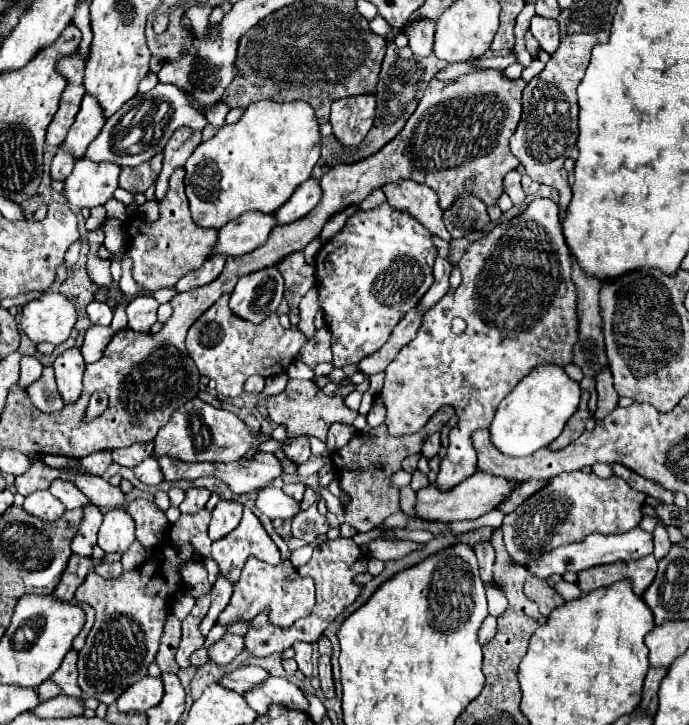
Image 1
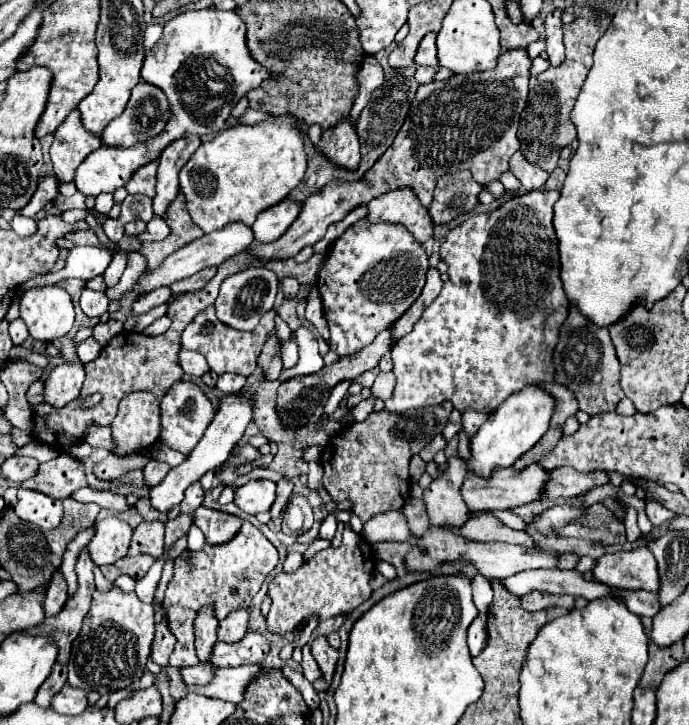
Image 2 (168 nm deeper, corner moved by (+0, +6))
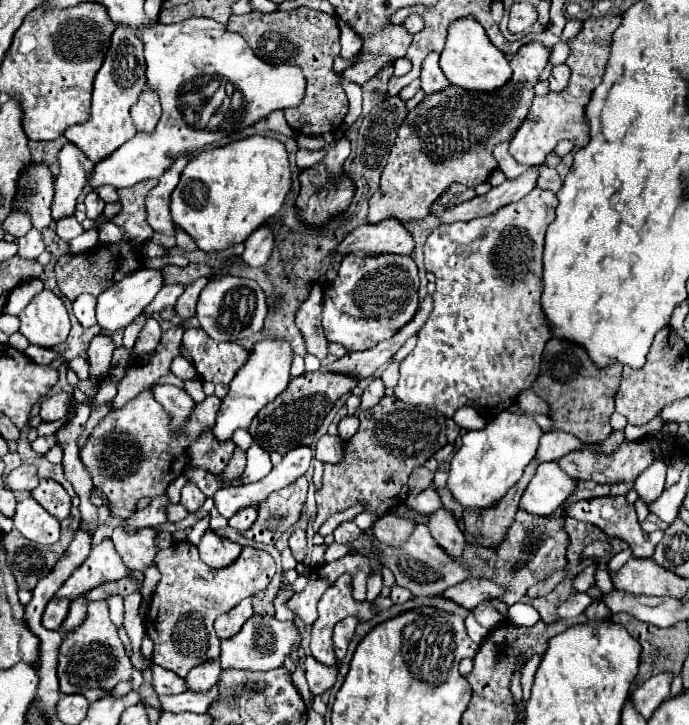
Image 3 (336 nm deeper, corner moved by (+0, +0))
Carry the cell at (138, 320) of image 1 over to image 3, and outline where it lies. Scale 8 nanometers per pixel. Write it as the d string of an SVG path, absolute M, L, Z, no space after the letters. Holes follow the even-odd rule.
M167 285L167 287L163 287L159 293L157 293L157 297L153 299L153 303L147 307L147 313L157 313L157 311L161 311L161 307L165 307L165 305L171 305L173 307L173 303L179 299L179 295L185 291L185 285Z

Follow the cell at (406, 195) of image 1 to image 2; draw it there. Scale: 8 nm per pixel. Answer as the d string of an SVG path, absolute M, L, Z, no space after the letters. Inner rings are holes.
M399 187L387 191L367 203L369 221L391 221L403 223L419 243L433 237L433 219L429 211L421 205L419 197L409 187Z

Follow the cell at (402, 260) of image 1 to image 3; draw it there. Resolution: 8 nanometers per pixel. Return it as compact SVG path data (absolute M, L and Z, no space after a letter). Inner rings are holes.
M347 255L341 261L339 275L331 287L325 289L323 297L323 333L329 343L339 343L347 351L365 351L377 343L391 339L401 327L405 327L417 311L417 289L419 275L417 265L411 257L377 255L375 259L363 259L363 255Z

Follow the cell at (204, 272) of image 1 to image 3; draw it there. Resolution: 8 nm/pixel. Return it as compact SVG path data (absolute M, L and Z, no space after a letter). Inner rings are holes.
M201 277L197 281L193 281L185 291L183 295L177 299L175 303L175 313L181 317L181 321L187 321L195 315L195 299L199 297L199 291L203 289L203 283L207 283L207 277Z

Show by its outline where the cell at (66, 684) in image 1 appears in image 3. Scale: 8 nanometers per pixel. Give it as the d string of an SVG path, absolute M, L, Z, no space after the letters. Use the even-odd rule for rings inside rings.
M83 597L83 599L75 599L75 603L71 603L71 607L69 607L67 619L65 619L63 625L61 625L61 633L65 635L67 631L71 631L71 629L75 629L79 623L83 623L85 613L87 613L87 601L85 601L85 597Z

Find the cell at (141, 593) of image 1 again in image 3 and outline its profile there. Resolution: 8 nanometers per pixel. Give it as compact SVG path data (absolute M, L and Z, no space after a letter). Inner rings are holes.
M95 601L87 605L87 619L65 635L57 657L57 677L61 693L81 693L87 689L111 691L119 681L131 679L131 661L123 649L117 635L117 627L109 619L109 609L105 601Z

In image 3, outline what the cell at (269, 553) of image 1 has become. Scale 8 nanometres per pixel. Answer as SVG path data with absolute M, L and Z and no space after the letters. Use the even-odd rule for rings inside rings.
M175 541L169 549L159 551L155 561L157 561L157 567L161 573L161 581L157 583L157 589L155 589L151 603L149 603L149 609L147 609L145 631L153 641L153 657L151 657L153 663L177 673L179 677L185 677L193 667L197 667L205 661L219 659L219 637L213 629L213 621L221 613L231 611L241 599L251 597L257 591L265 589L275 575L275 561L271 559L271 555L267 551L259 551L259 549L251 549L251 547L245 547L241 551L239 559L231 567L225 567L219 571L211 571L199 559L197 547L189 541Z

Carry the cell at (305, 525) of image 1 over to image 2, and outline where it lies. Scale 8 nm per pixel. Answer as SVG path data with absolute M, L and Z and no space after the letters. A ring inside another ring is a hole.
M327 515L327 517L319 523L319 537L321 537L321 539L333 539L335 529L337 529L337 519L335 519L335 515Z

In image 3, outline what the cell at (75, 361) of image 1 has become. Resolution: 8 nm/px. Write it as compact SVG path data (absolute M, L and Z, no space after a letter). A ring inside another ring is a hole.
M65 391L59 393L59 395L47 397L41 403L41 411L39 411L41 421L59 421L59 419L65 419L67 407L69 407L69 399L71 399L71 395L65 393Z

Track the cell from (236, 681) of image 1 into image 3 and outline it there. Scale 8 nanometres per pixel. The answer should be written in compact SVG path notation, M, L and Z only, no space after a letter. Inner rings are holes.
M153 665L153 689L157 695L169 695L169 693L183 693L185 691L185 679L179 679L179 675Z

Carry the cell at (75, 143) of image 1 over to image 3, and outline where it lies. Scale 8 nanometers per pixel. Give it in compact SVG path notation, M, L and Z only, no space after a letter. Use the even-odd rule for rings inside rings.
M69 143L59 153L59 175L55 179L55 199L53 199L53 221L65 219L75 213L77 197L93 173L93 163Z

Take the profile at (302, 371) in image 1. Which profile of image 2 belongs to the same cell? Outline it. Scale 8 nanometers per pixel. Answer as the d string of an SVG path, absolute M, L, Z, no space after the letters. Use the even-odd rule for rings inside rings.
M293 339L281 345L281 359L283 359L283 367L293 367L297 363L297 343Z

